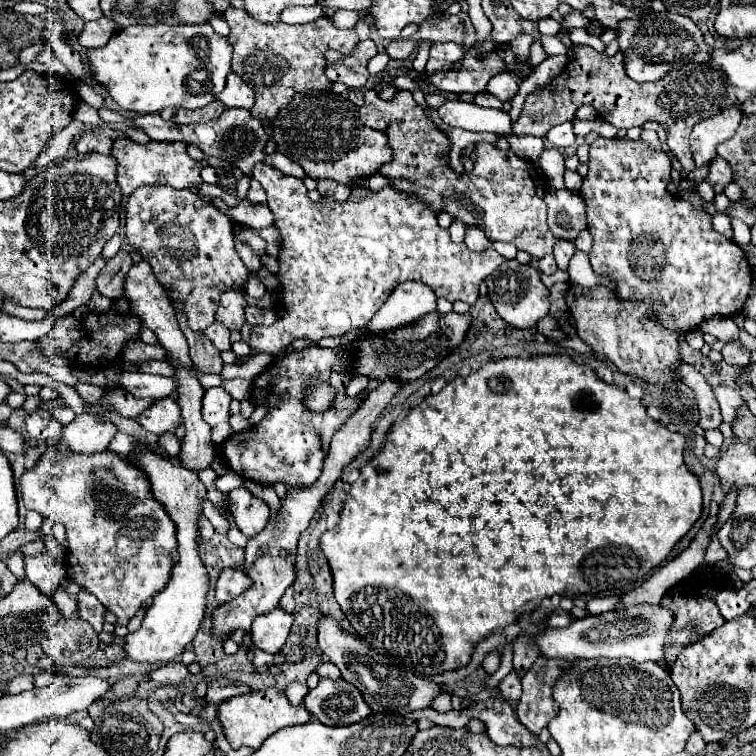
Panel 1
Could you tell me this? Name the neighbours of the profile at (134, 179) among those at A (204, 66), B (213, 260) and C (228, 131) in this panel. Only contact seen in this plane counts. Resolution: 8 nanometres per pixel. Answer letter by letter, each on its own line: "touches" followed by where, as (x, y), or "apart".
A: apart
B: touches (162, 184)
C: touches (169, 141)

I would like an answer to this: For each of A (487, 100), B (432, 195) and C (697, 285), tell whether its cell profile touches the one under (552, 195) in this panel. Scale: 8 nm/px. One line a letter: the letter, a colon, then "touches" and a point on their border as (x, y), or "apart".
A: apart
B: touches (546, 215)
C: touches (585, 208)

